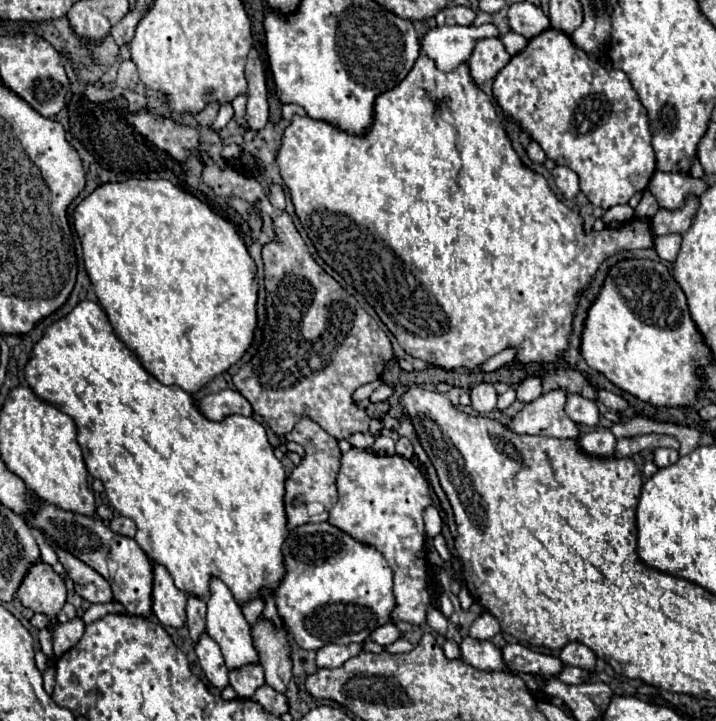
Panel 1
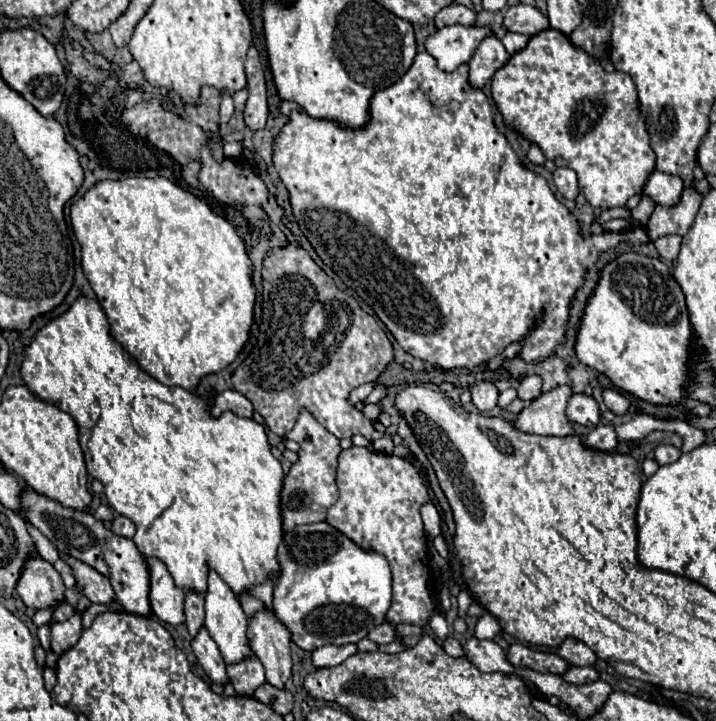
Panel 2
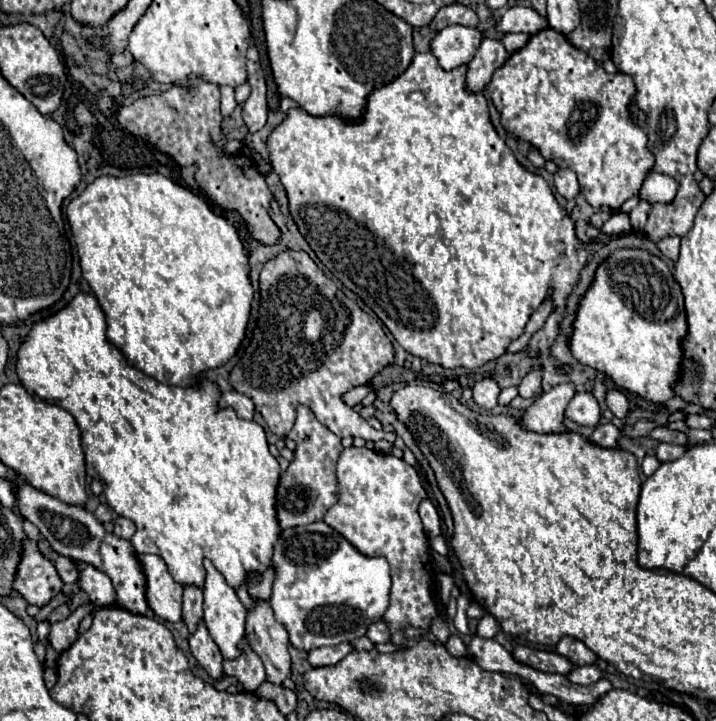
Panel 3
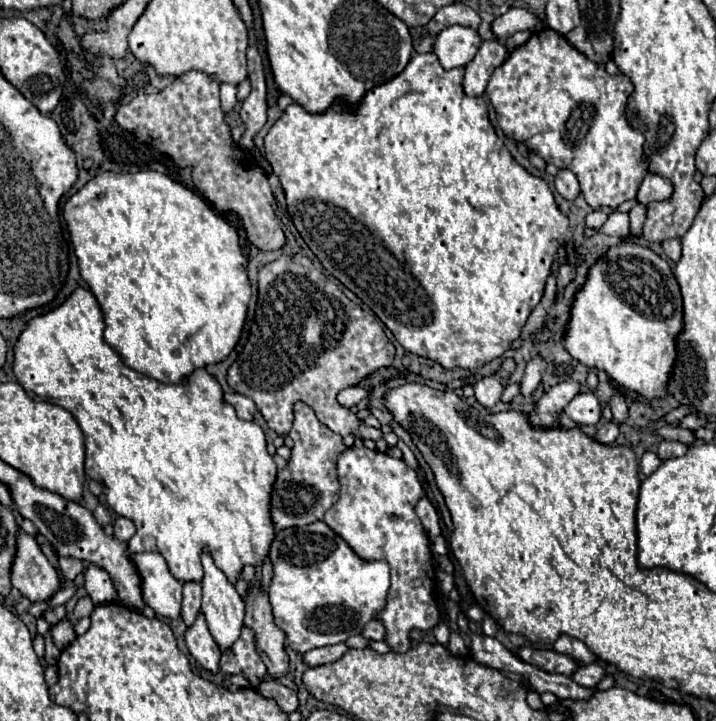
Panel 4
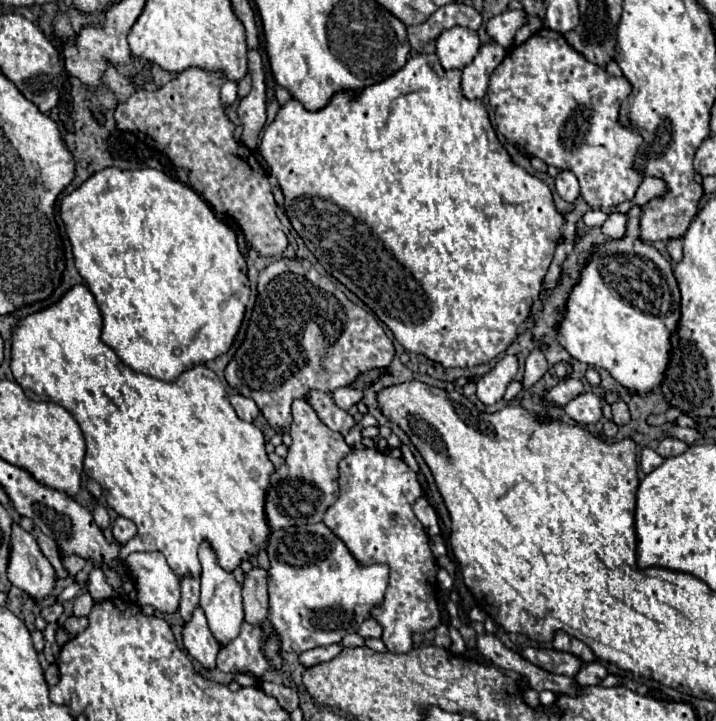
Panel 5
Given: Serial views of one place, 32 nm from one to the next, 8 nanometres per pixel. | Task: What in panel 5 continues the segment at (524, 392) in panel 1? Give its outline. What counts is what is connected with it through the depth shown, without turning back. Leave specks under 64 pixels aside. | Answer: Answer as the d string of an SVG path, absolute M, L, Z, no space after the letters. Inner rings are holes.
M534 350L528 360L526 360L526 372L524 372L524 392L530 392L534 388L534 384L544 376L544 372L548 370L548 362L544 358L544 354L540 350Z

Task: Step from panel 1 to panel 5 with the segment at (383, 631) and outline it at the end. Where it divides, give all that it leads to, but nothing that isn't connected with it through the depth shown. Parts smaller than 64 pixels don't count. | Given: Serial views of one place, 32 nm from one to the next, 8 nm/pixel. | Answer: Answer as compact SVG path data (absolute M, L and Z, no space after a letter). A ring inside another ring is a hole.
M372 618L372 620L366 620L362 626L360 626L360 632L358 632L362 638L382 638L382 626Z

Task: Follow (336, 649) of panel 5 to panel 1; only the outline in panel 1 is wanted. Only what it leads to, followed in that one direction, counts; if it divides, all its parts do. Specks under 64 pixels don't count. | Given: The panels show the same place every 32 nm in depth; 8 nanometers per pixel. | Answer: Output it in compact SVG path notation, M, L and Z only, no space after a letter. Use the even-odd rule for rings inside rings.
M328 644L328 648L320 648L320 652L316 654L316 664L318 668L340 668L346 660L354 658L360 652L362 644Z

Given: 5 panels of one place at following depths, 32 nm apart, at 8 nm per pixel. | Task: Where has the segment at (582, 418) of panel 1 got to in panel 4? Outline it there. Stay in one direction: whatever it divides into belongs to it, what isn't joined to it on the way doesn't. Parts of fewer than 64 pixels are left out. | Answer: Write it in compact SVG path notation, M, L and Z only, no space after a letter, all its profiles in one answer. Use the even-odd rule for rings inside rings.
M580 392L576 394L570 404L564 408L564 412L576 422L576 424L598 424L600 420L600 402L592 392Z

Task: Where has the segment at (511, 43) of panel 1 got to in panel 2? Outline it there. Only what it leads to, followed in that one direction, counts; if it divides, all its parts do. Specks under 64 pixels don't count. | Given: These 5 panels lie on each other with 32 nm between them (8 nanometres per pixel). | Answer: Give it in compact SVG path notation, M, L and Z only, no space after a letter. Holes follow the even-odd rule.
M506 34L502 38L502 44L504 44L508 54L516 54L516 52L520 52L528 44L528 38L524 34Z

